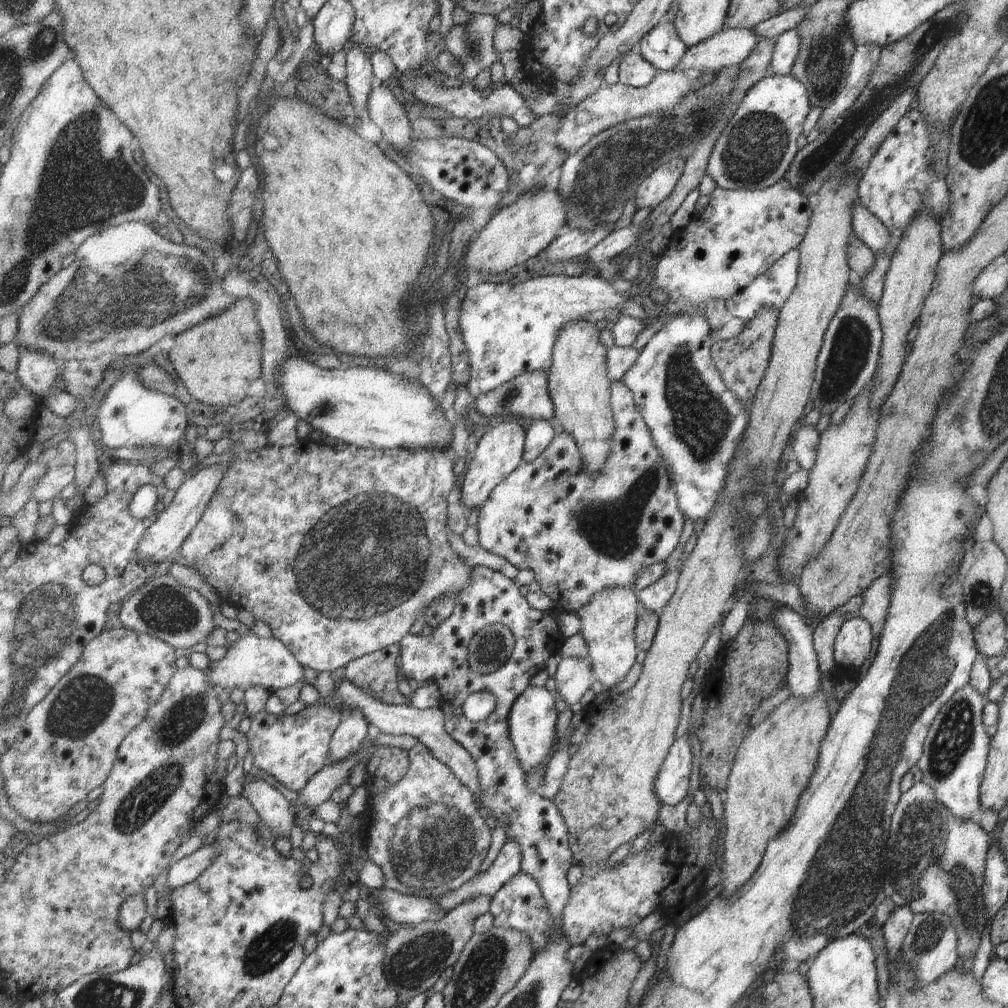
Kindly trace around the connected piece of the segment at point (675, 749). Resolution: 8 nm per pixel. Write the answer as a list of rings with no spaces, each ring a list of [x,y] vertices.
[[[681,737],[674,742],[670,755],[659,770],[655,780],[655,790],[659,800],[669,806],[681,804],[691,788],[691,774],[693,774],[693,748],[687,738]]]

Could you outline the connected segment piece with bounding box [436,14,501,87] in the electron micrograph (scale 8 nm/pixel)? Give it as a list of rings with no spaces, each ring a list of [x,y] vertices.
[[[471,14],[465,24],[456,24],[451,28],[451,32],[440,40],[437,53],[443,49],[452,56],[452,64],[458,64],[462,68],[461,74],[456,78],[461,82],[461,87],[465,84],[473,84],[473,80],[485,70],[491,68],[495,62],[499,61],[501,54],[495,50],[495,32],[497,32],[497,16],[485,14]]]

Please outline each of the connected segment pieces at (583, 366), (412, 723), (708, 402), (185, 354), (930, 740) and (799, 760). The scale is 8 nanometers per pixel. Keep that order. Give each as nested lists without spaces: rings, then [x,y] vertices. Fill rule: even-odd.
[[[586,319],[573,320],[563,328],[563,334],[559,336],[558,343],[555,344],[554,363],[548,373],[549,394],[555,405],[555,419],[559,421],[559,427],[563,432],[569,432],[575,437],[575,442],[579,445],[582,463],[587,472],[597,474],[607,468],[607,460],[611,458],[611,452],[615,448],[615,418],[612,408],[612,380],[609,376],[609,366],[607,366],[607,348],[601,342],[601,330]]]
[[[343,680],[336,690],[336,695],[332,699],[334,705],[348,707],[353,712],[361,710],[361,714],[367,718],[367,722],[376,726],[383,733],[399,736],[399,734],[410,734],[417,738],[418,742],[426,745],[427,748],[434,752],[434,755],[442,760],[446,766],[449,766],[453,772],[474,792],[478,802],[481,802],[481,782],[479,782],[479,772],[477,772],[477,764],[475,758],[449,736],[445,726],[445,713],[442,708],[419,710],[412,704],[387,706],[381,700],[375,700],[372,696],[365,694],[355,684],[351,684],[349,680]]]
[[[676,316],[652,336],[635,366],[620,380],[633,392],[663,460],[667,460],[683,513],[693,523],[709,518],[721,498],[729,464],[749,426],[743,402],[726,387],[709,358],[709,348],[704,316]]]
[[[240,298],[221,316],[211,316],[211,320],[177,336],[168,355],[178,376],[198,401],[214,407],[237,406],[248,397],[249,386],[262,378],[264,337],[255,302]]]
[[[963,684],[963,688],[951,694],[927,729],[922,753],[916,762],[923,784],[933,790],[935,800],[957,820],[976,820],[979,815],[979,786],[990,741],[981,720],[986,702],[969,684]]]
[[[817,690],[809,700],[790,694],[761,723],[752,727],[743,740],[722,797],[725,833],[720,895],[731,896],[751,878],[765,854],[767,842],[791,820],[799,794],[815,770],[819,742],[825,736],[829,720],[823,691]]]

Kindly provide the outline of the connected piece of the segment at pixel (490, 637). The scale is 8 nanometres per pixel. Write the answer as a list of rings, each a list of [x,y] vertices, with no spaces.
[[[504,624],[482,628],[470,646],[470,666],[475,672],[491,674],[507,664],[515,648],[515,636]]]

